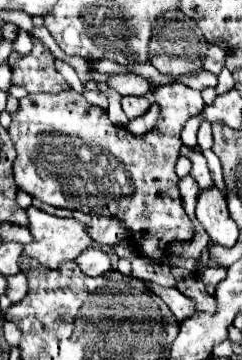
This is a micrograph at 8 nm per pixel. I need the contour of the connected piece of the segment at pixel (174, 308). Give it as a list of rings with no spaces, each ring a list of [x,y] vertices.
[[[149,284],[149,290],[167,304],[167,308],[173,312],[177,322],[183,322],[195,314],[195,302],[191,298],[183,296],[177,288],[163,288],[157,284]]]

